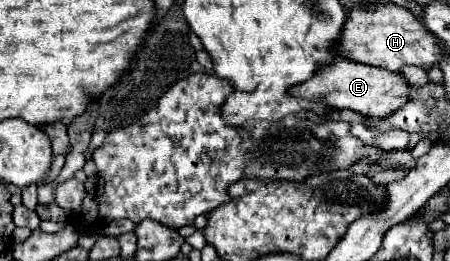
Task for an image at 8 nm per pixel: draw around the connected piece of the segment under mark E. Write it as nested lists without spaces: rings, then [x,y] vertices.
[[[341,58],[333,66],[321,68],[317,76],[313,76],[309,82],[303,82],[301,88],[297,86],[293,94],[301,94],[301,98],[311,98],[311,100],[321,96],[325,102],[329,102],[339,110],[347,108],[363,116],[385,118],[389,114],[395,114],[401,106],[405,106],[405,102],[409,102],[411,84],[401,74],[393,74],[389,70],[381,70],[381,68],[373,68],[361,62]]]

